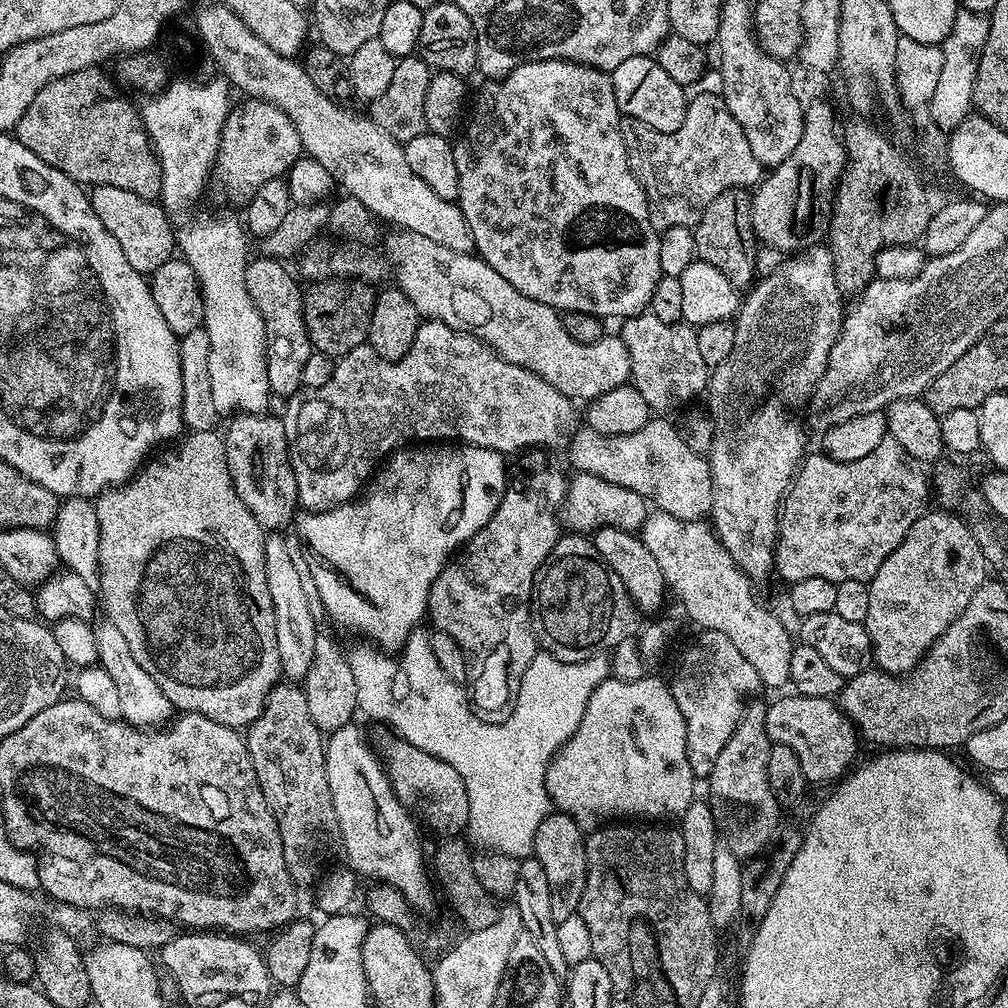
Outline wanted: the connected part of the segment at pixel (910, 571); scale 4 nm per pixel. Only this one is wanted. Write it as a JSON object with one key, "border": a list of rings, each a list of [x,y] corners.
{"border":[[[929,510],[920,516],[918,522],[910,526],[910,534],[906,534],[894,554],[878,566],[868,584],[868,609],[863,625],[872,643],[875,667],[881,672],[899,677],[911,672],[940,635],[960,617],[962,610],[966,610],[966,602],[974,598],[974,590],[978,590],[989,575],[990,569],[982,550],[978,550],[971,527],[959,515],[953,515]]]}

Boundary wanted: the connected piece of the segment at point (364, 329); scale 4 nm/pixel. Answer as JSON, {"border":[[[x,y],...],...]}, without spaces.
{"border":[[[355,278],[321,280],[304,292],[306,334],[317,353],[339,358],[365,343],[370,330],[370,314],[374,310],[377,289],[371,283]]]}

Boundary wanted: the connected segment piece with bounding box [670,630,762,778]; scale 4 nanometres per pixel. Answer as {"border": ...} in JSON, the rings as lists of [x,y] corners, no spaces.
{"border":[[[709,632],[699,633],[700,637],[685,650],[672,672],[670,687],[674,694],[674,702],[678,702],[678,710],[682,710],[682,718],[686,718],[686,758],[690,762],[690,770],[697,778],[706,778],[714,770],[714,762],[718,762],[718,754],[722,754],[722,746],[730,742],[730,734],[738,726],[744,708],[761,691],[762,685],[758,678],[758,670],[742,658],[738,646],[726,638],[726,634]]]}

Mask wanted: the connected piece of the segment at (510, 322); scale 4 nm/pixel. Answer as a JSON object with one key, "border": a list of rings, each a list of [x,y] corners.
{"border":[[[392,230],[387,236],[388,233],[383,237],[382,245],[384,244],[383,251],[391,267],[392,264],[396,267],[395,287],[402,289],[406,298],[414,302],[421,317],[437,320],[454,330],[465,332],[486,342],[503,360],[530,370],[530,374],[538,374],[538,378],[550,382],[554,390],[558,390],[574,402],[581,402],[580,400],[591,402],[606,394],[606,390],[614,390],[629,383],[632,363],[624,341],[619,335],[606,334],[598,342],[589,344],[574,342],[574,338],[566,334],[561,313],[542,302],[534,302],[534,298],[526,298],[526,294],[514,290],[514,286],[510,286],[510,282],[506,282],[506,278],[498,274],[498,270],[491,268],[486,261],[472,252],[450,250],[446,246],[438,246],[438,242],[430,242],[430,238],[422,238],[422,234],[403,230]]]}

